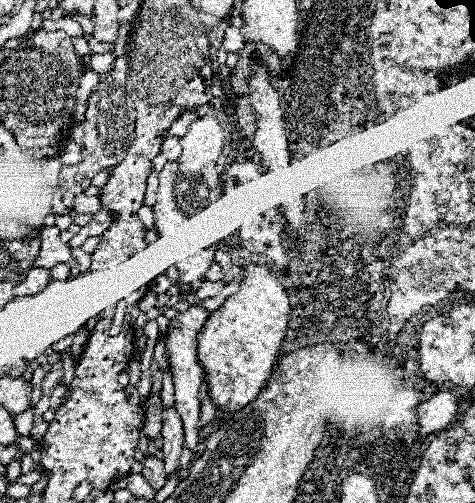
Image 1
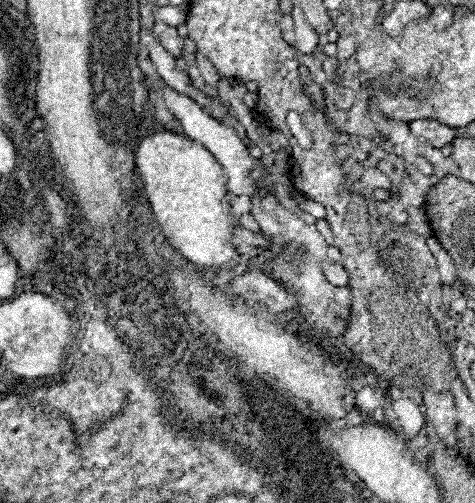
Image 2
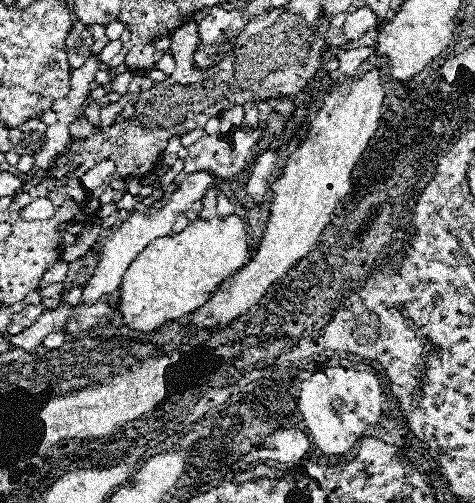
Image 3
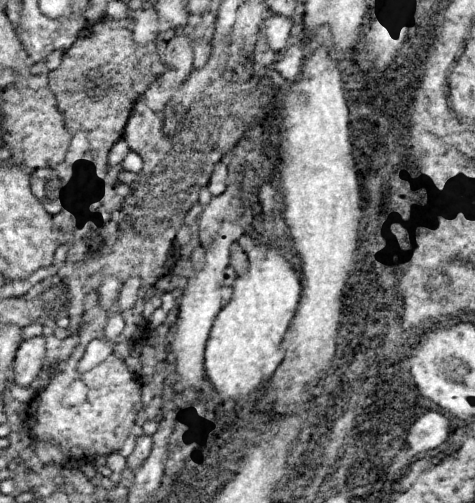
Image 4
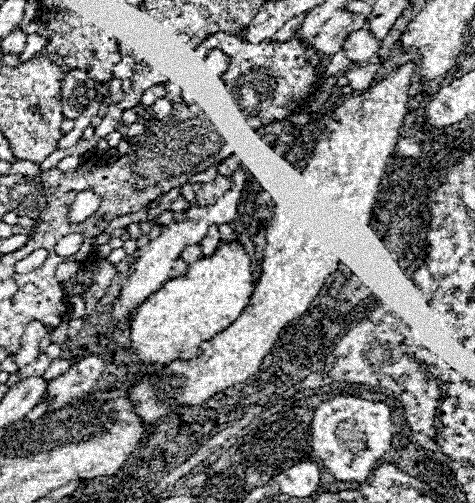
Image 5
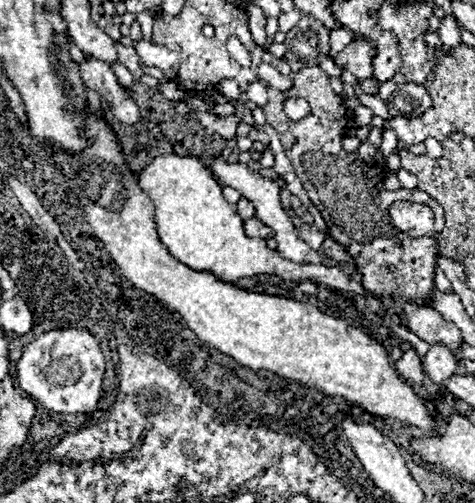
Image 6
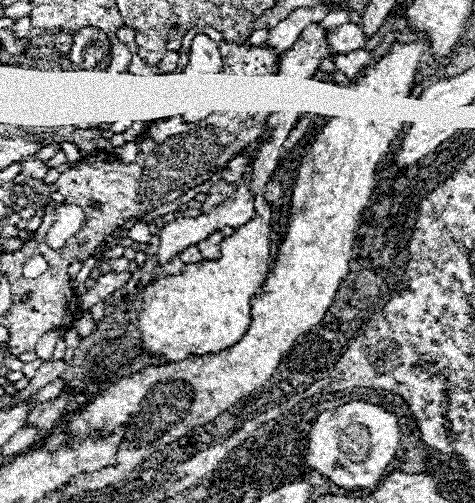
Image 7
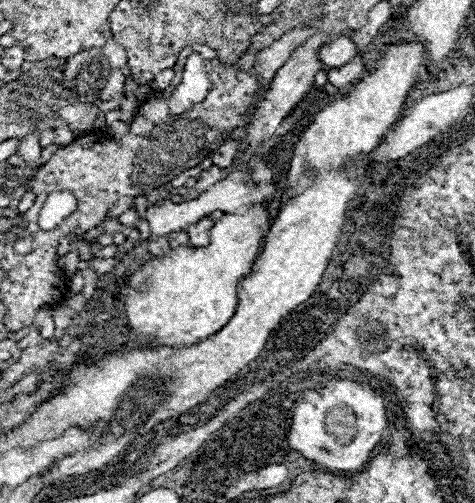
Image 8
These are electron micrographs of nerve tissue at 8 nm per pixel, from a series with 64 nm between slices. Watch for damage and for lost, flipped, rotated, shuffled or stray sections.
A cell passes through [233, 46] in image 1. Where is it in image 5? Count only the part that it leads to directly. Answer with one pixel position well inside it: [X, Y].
[360, 79]

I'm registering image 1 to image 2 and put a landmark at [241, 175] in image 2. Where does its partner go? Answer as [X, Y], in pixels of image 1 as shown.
[188, 313]

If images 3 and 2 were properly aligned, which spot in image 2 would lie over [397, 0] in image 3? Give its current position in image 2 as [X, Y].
[426, 454]

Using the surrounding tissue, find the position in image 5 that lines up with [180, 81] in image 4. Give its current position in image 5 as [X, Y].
[259, 41]

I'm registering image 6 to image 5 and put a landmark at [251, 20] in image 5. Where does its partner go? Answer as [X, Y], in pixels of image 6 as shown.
[459, 256]

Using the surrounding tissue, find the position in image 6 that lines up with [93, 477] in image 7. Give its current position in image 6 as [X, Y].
[23, 108]

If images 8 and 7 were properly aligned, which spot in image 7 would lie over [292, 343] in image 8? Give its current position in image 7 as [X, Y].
[304, 365]

